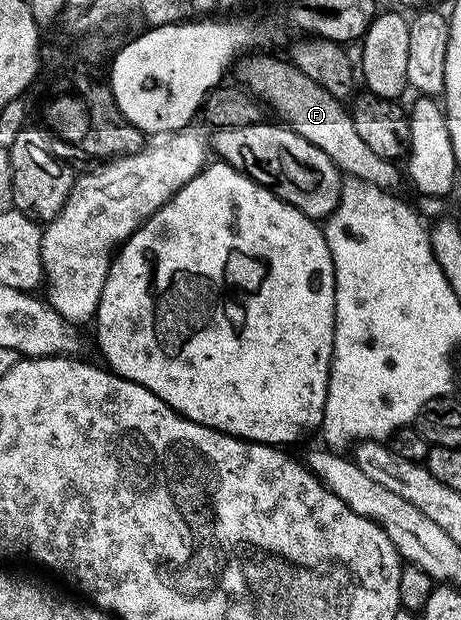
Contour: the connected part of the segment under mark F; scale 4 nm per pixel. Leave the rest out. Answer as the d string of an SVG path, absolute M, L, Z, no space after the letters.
M266 53L251 54L237 64L236 72L238 71L239 77L243 79L241 82L245 90L255 95L269 110L271 107L283 124L298 133L300 137L304 137L306 141L316 145L321 152L326 153L343 176L363 179L377 187L397 188L397 183L404 179L399 164L380 157L372 153L372 149L368 149L368 144L356 130L347 104L343 100L328 93L327 89L312 81L312 78L306 77L285 58L282 60L274 55L262 54Z

